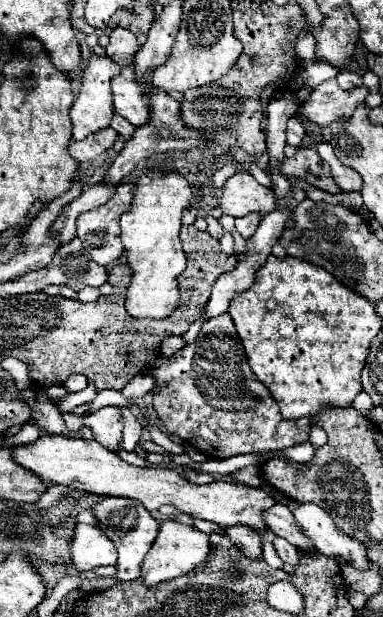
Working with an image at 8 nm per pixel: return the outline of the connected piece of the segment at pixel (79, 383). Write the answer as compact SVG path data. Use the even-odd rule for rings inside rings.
M72 375L72 377L64 383L64 389L66 389L68 393L78 393L78 391L86 389L86 385L88 385L88 379L86 379L86 377L82 377L82 375Z

